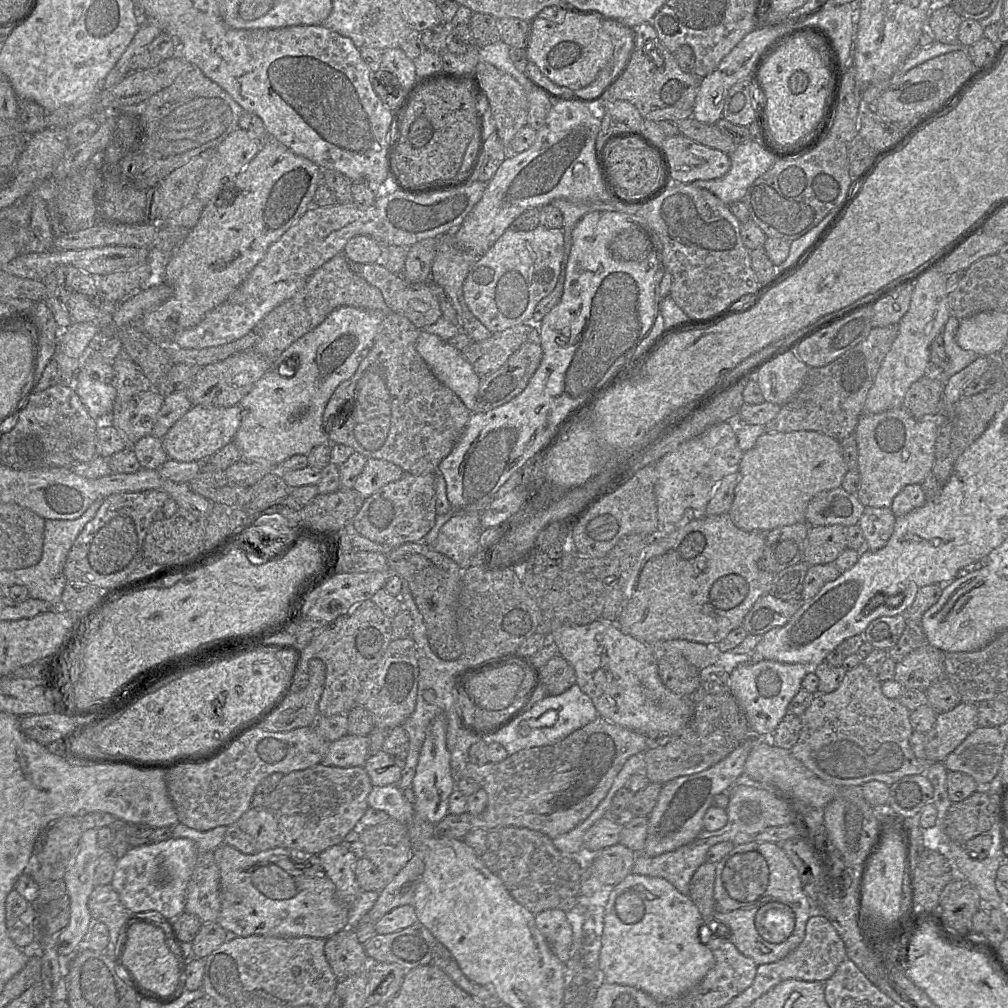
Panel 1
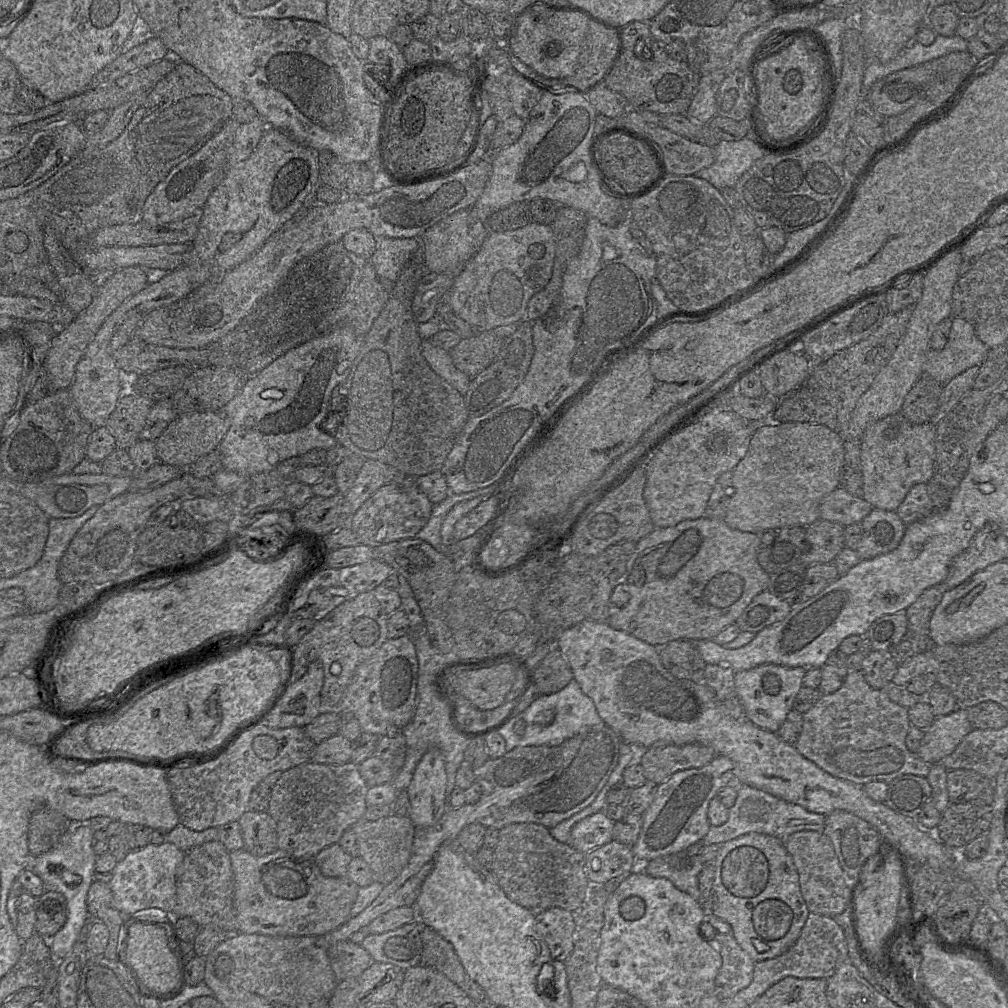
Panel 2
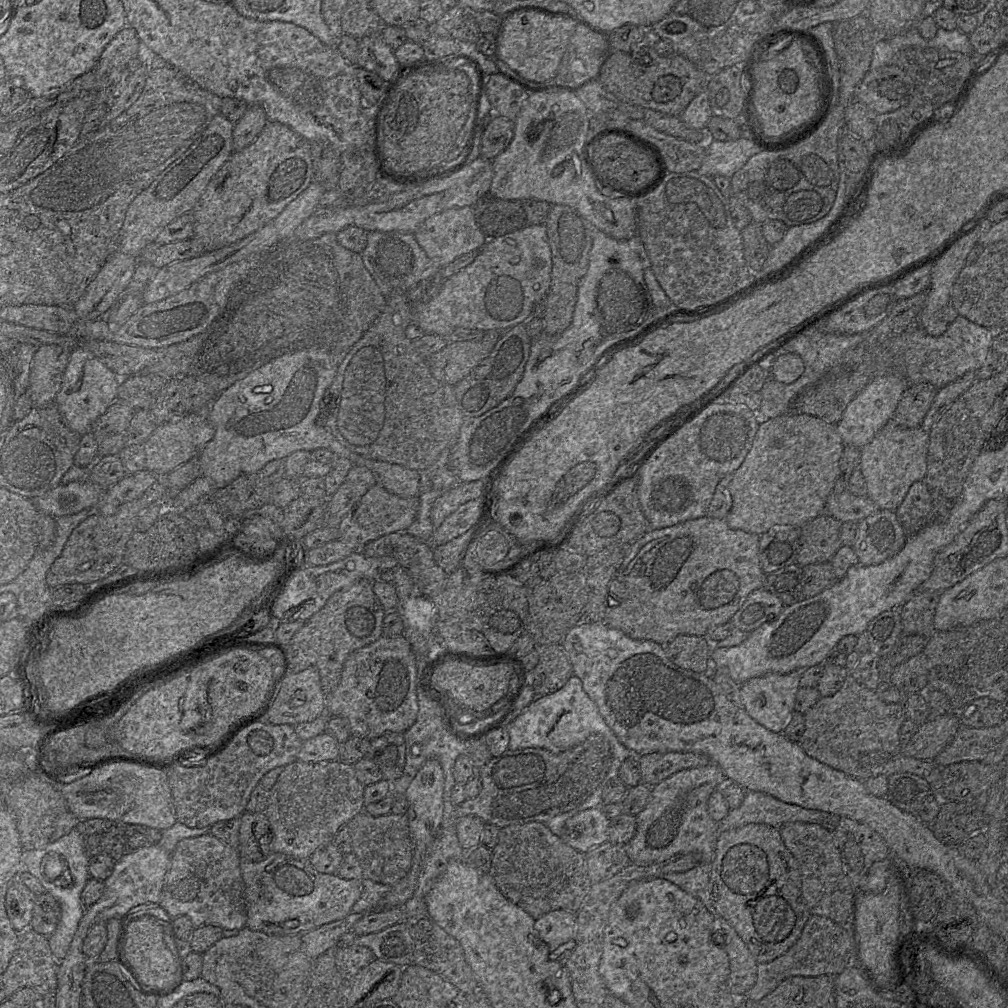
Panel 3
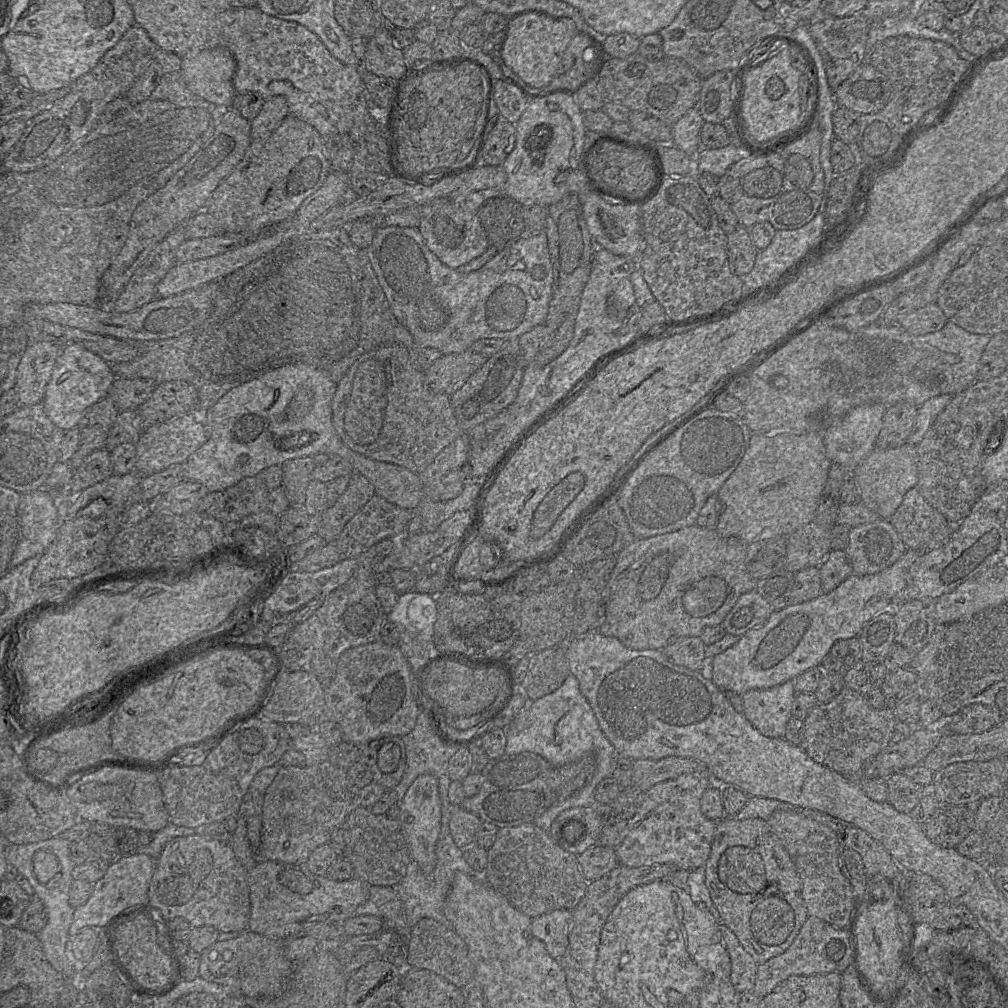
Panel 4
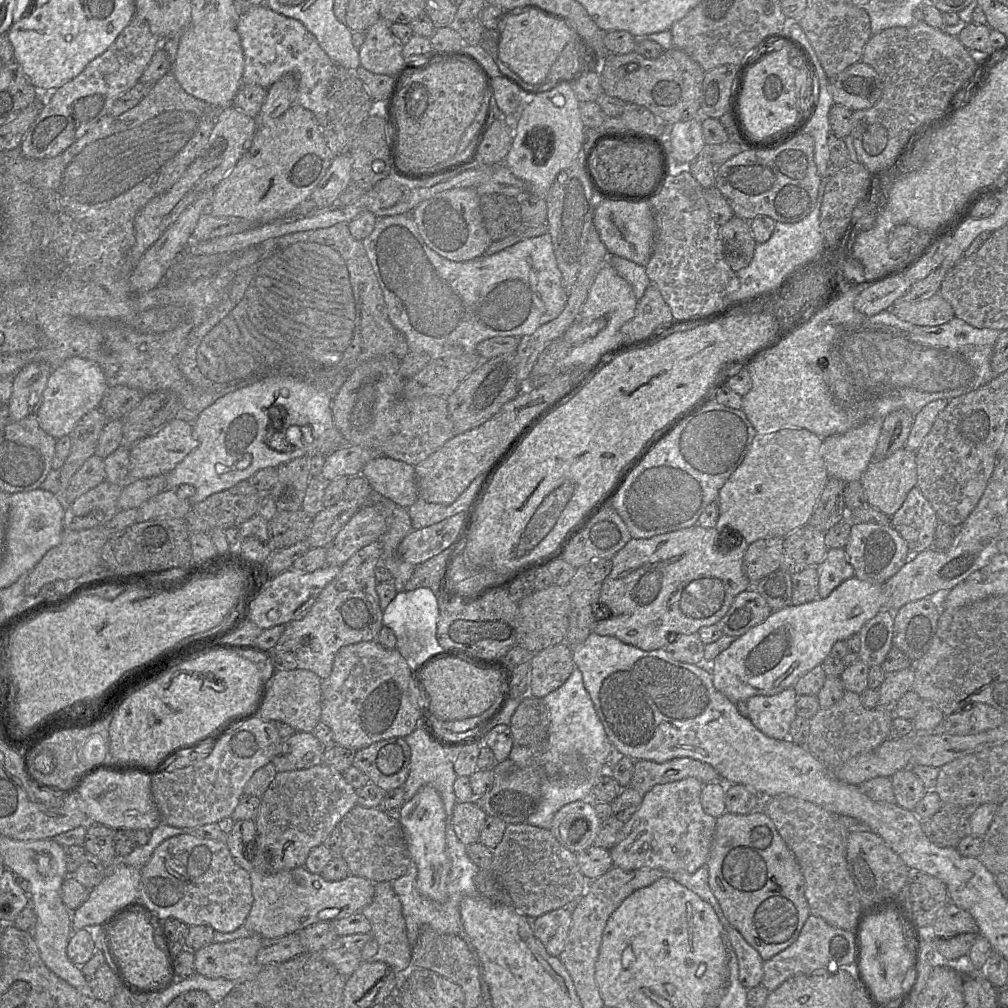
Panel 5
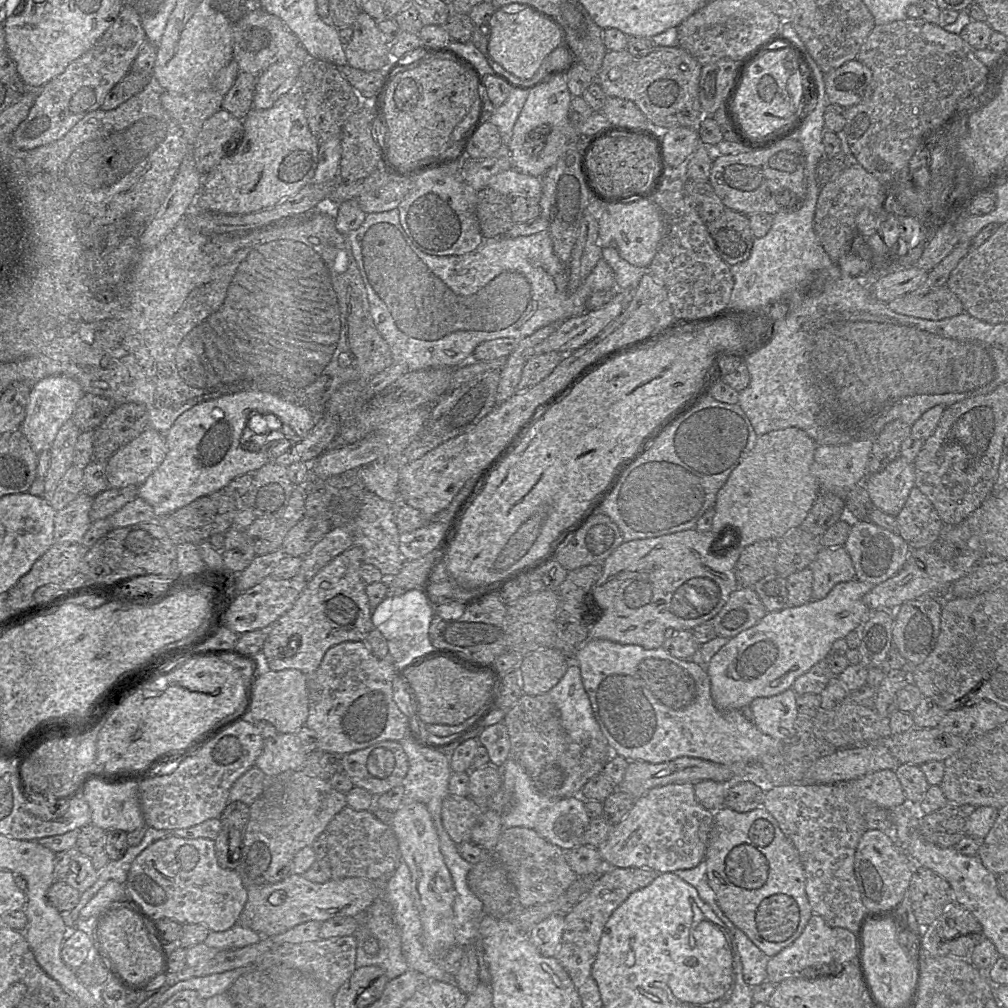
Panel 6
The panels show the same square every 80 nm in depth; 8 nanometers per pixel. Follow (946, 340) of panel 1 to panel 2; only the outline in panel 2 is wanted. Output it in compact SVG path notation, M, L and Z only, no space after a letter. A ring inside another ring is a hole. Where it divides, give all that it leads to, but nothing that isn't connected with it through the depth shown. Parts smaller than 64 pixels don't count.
M952 319L943 349L927 350L923 374L941 385L972 366L980 366L988 347L977 337L975 325L963 319Z

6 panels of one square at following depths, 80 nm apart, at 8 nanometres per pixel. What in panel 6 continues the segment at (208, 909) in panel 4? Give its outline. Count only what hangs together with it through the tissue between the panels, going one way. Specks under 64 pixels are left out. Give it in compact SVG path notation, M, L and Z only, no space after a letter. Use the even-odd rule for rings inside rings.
M170 836L155 841L134 860L128 872L126 890L157 920L170 918L184 924L203 924L210 931L225 931L236 925L248 899L248 887L236 868L219 863L215 840Z

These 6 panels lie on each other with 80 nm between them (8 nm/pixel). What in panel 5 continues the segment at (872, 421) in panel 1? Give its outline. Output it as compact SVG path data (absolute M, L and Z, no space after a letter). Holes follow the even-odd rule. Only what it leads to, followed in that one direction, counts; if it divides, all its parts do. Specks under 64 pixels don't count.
M903 447L883 460L872 460L860 478L860 482L867 504L891 519L903 504L909 491L917 485L915 452L911 452Z

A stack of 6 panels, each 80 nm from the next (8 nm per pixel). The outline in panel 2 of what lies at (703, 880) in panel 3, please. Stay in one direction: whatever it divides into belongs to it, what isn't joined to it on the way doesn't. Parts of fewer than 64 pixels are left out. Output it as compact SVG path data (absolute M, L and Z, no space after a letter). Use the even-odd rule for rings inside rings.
M677 854L658 857L642 864L645 874L655 878L666 878L679 890L699 901L698 875L705 864L698 857L682 859Z

